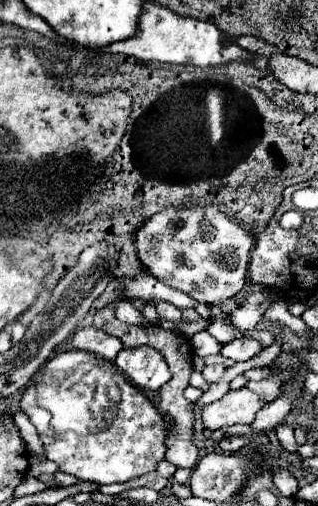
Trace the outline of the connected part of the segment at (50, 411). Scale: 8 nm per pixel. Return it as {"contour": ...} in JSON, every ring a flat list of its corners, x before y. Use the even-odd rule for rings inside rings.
{"contour":[[85,351,59,353,43,365,43,369,31,379,31,385,25,389,21,397,21,411,37,427,47,459,55,461,61,471,71,473,81,481,127,483,131,479,137,479,149,471,156,470,157,463,165,457,167,427,163,415,159,415,159,411,151,405,151,401,139,389,135,389,121,371,119,371,119,385,115,385,111,393,95,393,99,377,103,377,103,373,111,373,111,377,115,377,115,371,119,369,111,361,103,361,93,353],[103,411,115,411,115,417,105,427,103,427]]}

